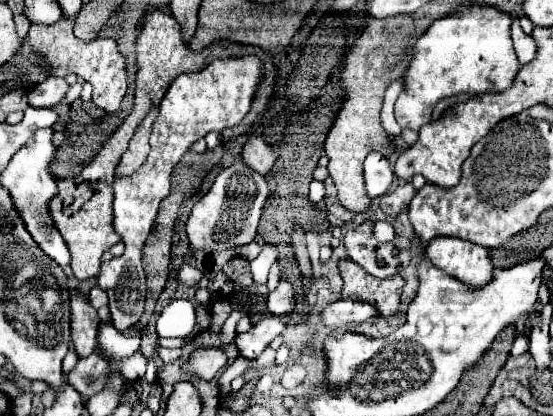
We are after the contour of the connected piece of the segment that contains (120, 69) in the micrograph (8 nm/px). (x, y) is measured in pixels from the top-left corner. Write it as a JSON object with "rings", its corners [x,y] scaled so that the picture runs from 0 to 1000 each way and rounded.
{"rings":[[[108,46],[94,60],[58,55],[58,65],[51,75],[51,103],[54,103],[61,132],[72,137],[69,156],[87,161],[87,180],[116,185],[123,175],[137,175],[141,185],[148,185],[152,195],[159,195],[170,209],[170,219],[166,219],[170,252],[184,257],[195,276],[203,276],[217,262],[217,248],[221,248],[221,238],[228,228],[228,209],[231,209],[224,137],[217,132],[206,94],[174,91],[174,99],[166,99],[166,103],[148,103],[134,89],[130,65],[134,65],[134,50],[127,50],[127,46]]]}

